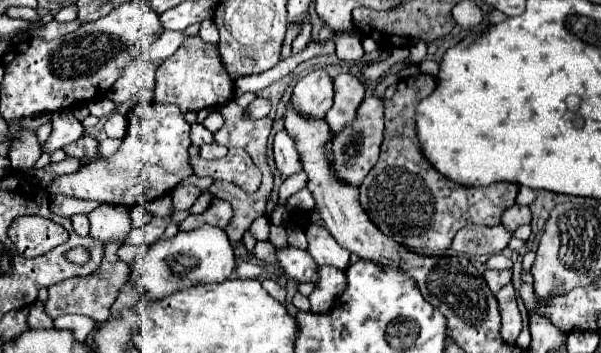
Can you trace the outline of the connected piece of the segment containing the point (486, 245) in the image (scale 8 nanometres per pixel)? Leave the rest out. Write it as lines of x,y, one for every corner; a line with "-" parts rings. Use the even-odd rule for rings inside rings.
502,223
494,227
468,225
456,233
452,249
468,255
494,255
500,253
510,239
512,233

